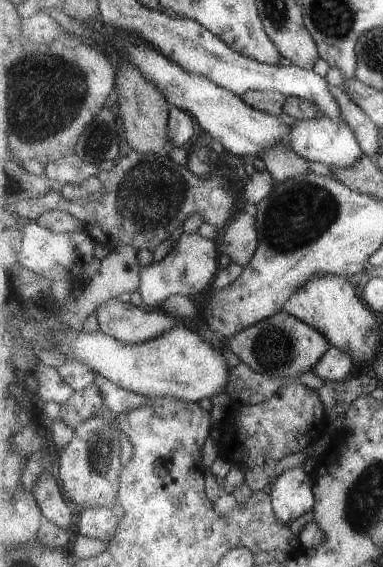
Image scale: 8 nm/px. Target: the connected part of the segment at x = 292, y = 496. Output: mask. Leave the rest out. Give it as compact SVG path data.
M303 466L291 468L278 477L271 493L277 518L283 524L291 524L314 510L317 502L314 486L312 473Z

